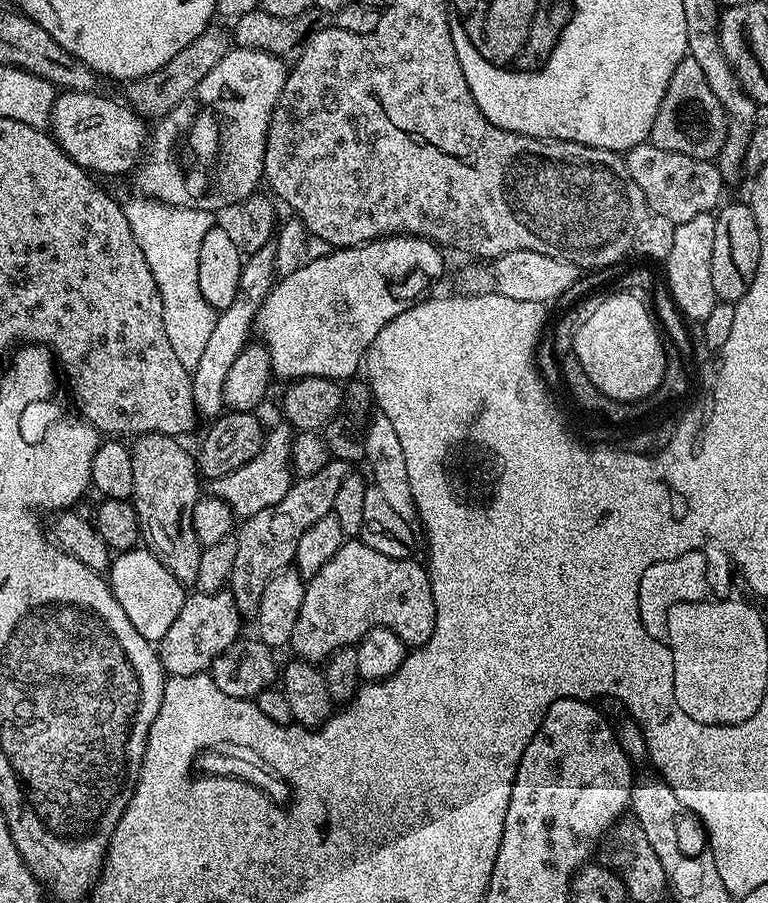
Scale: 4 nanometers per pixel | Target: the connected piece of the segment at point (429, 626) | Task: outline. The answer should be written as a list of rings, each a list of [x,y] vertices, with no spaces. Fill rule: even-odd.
[[[359,538],[345,539],[330,562],[304,585],[291,651],[296,651],[293,653],[301,660],[324,662],[339,648],[357,644],[372,628],[394,630],[409,646],[425,644],[434,634],[436,611],[427,567],[414,561],[386,558],[386,554],[370,550]]]

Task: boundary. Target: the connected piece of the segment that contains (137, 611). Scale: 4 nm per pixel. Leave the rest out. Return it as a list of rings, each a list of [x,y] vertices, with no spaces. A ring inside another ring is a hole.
[[[144,546],[119,553],[111,561],[106,579],[114,598],[118,598],[118,606],[126,610],[126,618],[130,618],[134,630],[138,630],[142,638],[159,642],[166,630],[170,630],[174,618],[178,618],[178,610],[182,610],[186,595],[185,585],[180,584],[178,578],[174,578],[174,574],[170,574],[166,566],[162,566],[162,562],[158,562],[155,552]]]

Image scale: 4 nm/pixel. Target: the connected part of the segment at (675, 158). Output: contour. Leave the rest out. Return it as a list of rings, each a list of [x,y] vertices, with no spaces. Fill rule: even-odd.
[[[650,142],[628,149],[624,164],[630,170],[630,178],[638,182],[638,190],[642,190],[649,209],[675,224],[690,222],[690,218],[698,214],[712,212],[721,203],[720,195],[726,191],[719,167],[713,161],[674,154],[674,150],[662,150]]]

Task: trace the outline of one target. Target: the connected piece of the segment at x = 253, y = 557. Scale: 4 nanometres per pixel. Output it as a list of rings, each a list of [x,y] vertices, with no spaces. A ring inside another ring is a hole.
[[[329,459],[328,464],[318,470],[318,474],[302,476],[293,482],[290,490],[286,490],[285,496],[275,506],[266,506],[266,510],[247,517],[241,523],[244,524],[241,528],[239,525],[235,533],[238,555],[234,558],[230,591],[241,617],[255,617],[270,578],[274,578],[274,574],[278,574],[295,561],[298,538],[306,534],[308,527],[332,515],[334,494],[338,494],[343,479],[349,475],[350,466],[347,462]]]

